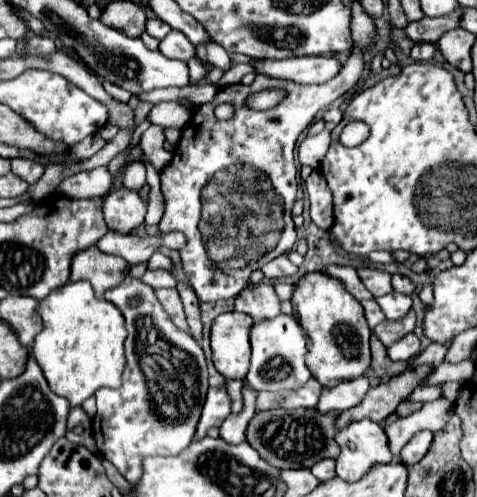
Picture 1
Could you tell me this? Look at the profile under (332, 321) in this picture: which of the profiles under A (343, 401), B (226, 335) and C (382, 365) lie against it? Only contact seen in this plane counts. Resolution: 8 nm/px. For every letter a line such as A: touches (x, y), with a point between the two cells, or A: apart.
A: touches (343, 380)
B: apart
C: touches (370, 350)

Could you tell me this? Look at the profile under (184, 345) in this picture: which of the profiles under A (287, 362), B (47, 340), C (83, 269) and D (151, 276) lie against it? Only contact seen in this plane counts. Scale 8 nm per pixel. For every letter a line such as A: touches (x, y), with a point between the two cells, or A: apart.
A: apart
B: touches (123, 346)
C: touches (116, 284)
D: touches (147, 284)

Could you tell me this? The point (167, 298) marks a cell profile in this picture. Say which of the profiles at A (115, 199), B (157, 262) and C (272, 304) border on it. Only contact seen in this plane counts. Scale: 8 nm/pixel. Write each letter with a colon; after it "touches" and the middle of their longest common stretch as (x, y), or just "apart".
A: apart
B: apart
C: apart

